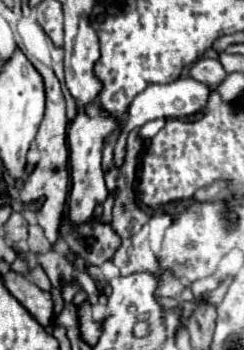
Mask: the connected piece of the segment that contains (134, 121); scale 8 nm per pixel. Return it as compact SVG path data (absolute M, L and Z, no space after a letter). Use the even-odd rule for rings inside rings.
M180 77L180 79L176 79L172 83L166 83L166 85L148 85L140 95L134 97L134 101L128 107L130 119L128 119L128 123L123 127L121 135L115 144L114 164L120 167L124 163L126 141L132 129L142 127L144 123L148 123L152 119L160 119L160 117L184 117L184 115L192 115L192 113L200 111L206 105L208 93L210 93L208 91L208 85L198 83L192 77Z

